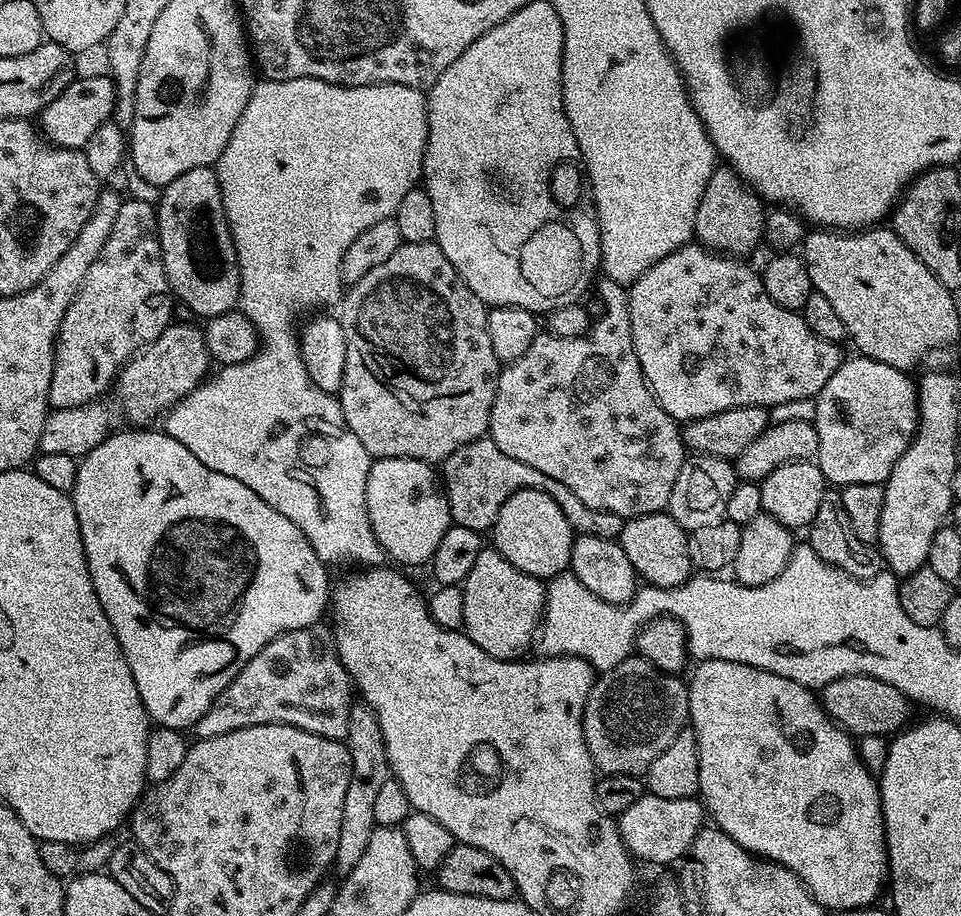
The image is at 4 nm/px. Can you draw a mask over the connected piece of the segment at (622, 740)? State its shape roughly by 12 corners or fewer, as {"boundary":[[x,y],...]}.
{"boundary":[[633,654],[593,683],[601,773],[643,777],[685,731],[688,686]]}

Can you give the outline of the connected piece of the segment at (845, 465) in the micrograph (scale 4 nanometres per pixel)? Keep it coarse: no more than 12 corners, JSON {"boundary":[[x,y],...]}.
{"boundary":[[841,361],[814,398],[816,463],[887,483],[919,424],[903,369]]}

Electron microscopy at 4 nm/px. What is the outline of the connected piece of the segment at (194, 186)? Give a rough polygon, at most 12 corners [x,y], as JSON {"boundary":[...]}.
{"boundary":[[215,167],[156,204],[173,297],[199,318],[233,311],[240,267]]}

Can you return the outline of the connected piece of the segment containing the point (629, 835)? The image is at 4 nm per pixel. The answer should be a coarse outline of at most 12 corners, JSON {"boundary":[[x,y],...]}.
{"boundary":[[638,798],[618,817],[629,856],[687,857],[705,824],[699,799]]}

